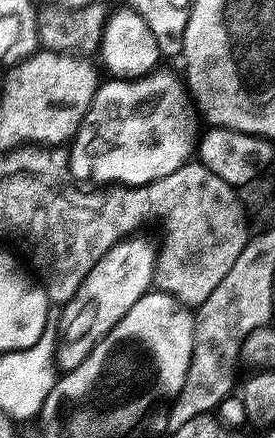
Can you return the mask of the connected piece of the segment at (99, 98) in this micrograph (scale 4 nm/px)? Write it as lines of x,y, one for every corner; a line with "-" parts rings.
157,69
141,79
112,77
109,83
97,86
90,109
70,143
72,156
67,170
73,180
89,179
92,185
145,187
189,162
184,110
190,101
185,84
164,70

